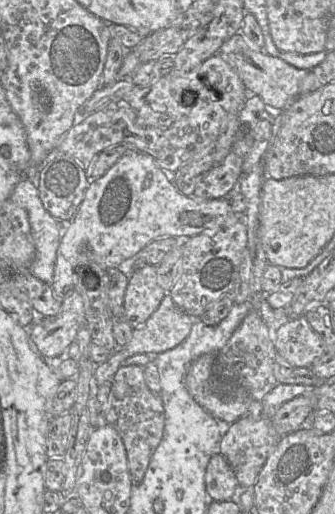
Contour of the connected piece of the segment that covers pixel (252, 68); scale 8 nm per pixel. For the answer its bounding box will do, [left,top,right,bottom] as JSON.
[218,32,310,112]

